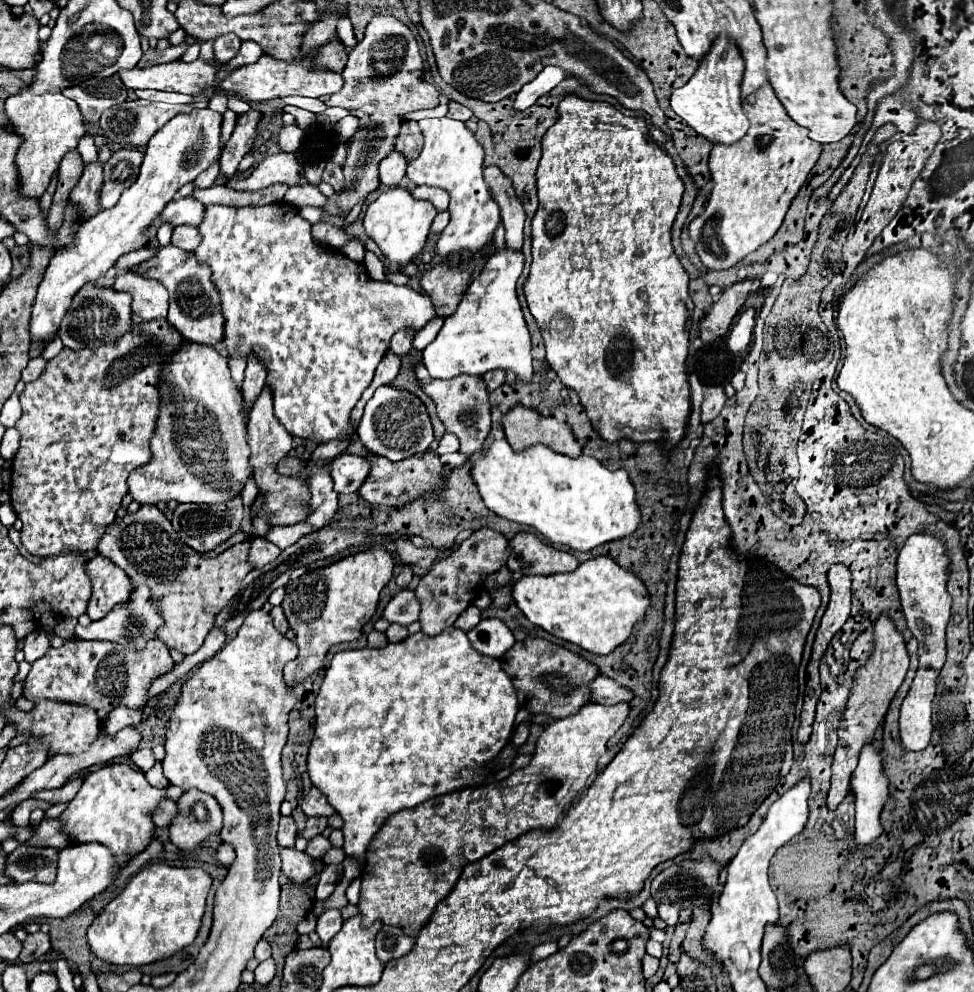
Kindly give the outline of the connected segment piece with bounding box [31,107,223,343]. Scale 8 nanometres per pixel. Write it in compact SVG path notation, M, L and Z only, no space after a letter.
M209 107L193 109L189 115L173 117L163 129L159 129L147 143L145 159L137 181L123 191L119 203L111 209L101 209L93 219L79 225L75 239L65 249L57 251L45 271L39 285L37 299L31 315L31 341L49 343L59 329L63 315L67 313L71 299L85 283L95 283L105 275L121 255L143 249L149 241L147 229L161 215L165 205L173 201L179 187L195 181L195 177L207 171L221 157L221 123L223 115Z

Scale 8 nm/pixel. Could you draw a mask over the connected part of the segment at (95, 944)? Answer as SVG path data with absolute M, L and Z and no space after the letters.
M164 862L143 867L91 923L87 931L91 951L105 963L133 967L175 955L193 943L211 883L203 869L181 869Z

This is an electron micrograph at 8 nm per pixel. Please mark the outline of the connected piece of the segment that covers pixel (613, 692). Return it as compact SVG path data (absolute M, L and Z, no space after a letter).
M597 675L591 683L591 701L593 703L603 703L603 705L613 705L613 703L619 703L619 701L631 701L633 699L633 693L617 683L613 683L613 679L609 677L603 677L603 675Z

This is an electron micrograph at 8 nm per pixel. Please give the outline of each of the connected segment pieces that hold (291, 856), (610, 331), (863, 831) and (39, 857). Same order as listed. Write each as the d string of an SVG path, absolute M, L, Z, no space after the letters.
M281 849L281 861L283 861L283 873L293 883L305 883L315 875L313 859L307 853L301 853L297 849Z
M569 95L559 103L559 119L543 135L543 157L537 167L537 189L539 189L539 209L533 217L533 263L531 275L525 283L525 297L531 315L535 317L547 351L547 361L551 369L559 375L565 387L575 389L581 397L581 403L591 419L595 431L605 441L629 439L633 443L645 441L665 441L661 443L663 451L669 453L671 447L677 447L685 435L685 425L691 413L691 387L687 377L687 355L689 355L689 337L685 331L693 301L689 297L687 285L689 277L679 263L679 257L671 245L671 225L681 205L683 181L675 173L673 159L649 139L649 131L643 117L625 117L607 103L585 101L577 95Z
M867 741L861 751L859 765L851 777L851 793L855 795L855 843L857 847L865 847L883 833L883 825L879 817L881 817L883 805L889 799L889 779L883 773L883 759L875 741Z
M19 845L9 857L5 875L15 883L35 881L35 883L53 883L57 875L57 849L39 849Z

